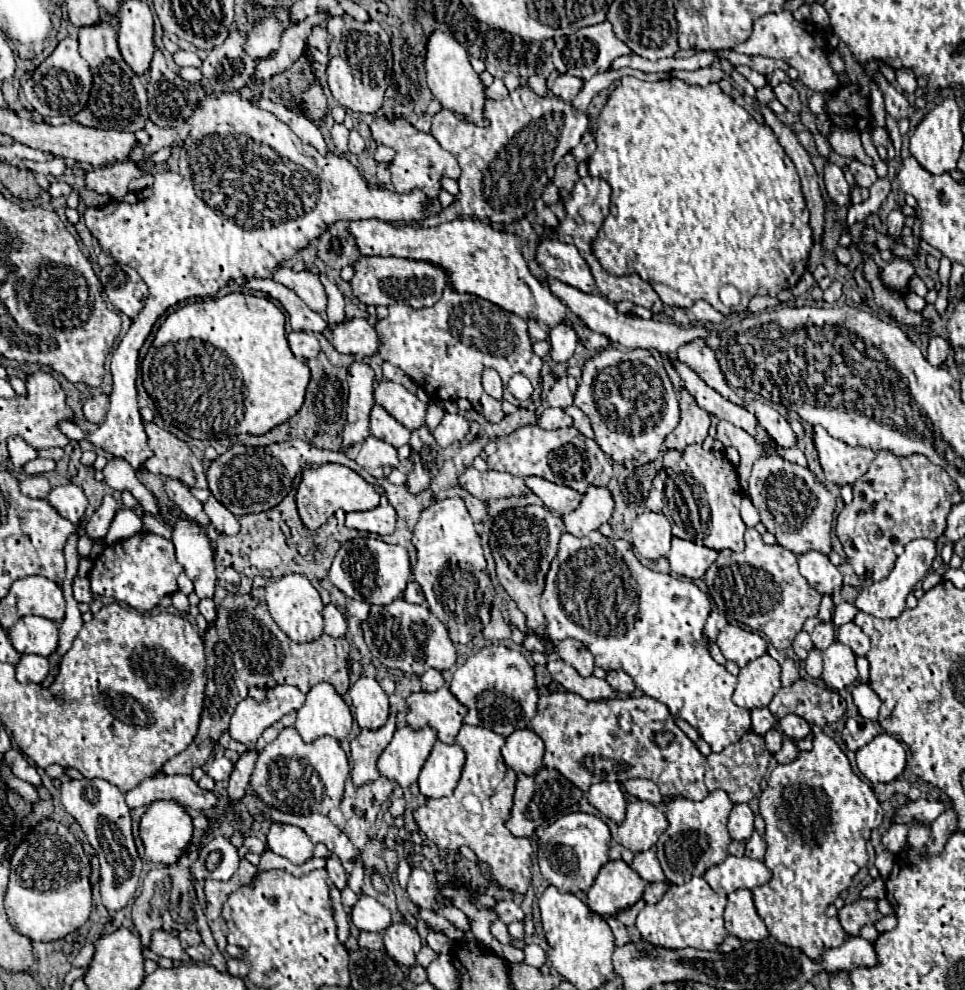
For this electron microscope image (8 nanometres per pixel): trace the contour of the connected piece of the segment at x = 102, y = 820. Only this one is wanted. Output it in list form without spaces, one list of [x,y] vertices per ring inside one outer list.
[[[80,779],[62,783],[62,805],[78,821],[100,859],[100,893],[104,907],[110,913],[124,909],[134,899],[142,873],[142,859],[134,845],[130,809],[124,795],[104,779]]]

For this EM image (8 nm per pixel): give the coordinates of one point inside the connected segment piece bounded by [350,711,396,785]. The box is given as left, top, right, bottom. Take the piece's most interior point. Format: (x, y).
(366, 747)

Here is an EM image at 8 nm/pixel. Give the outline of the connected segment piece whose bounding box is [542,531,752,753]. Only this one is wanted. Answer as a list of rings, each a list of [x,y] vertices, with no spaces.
[[[592,531],[582,539],[564,533],[558,555],[546,575],[542,611],[552,641],[562,641],[566,637],[578,639],[594,655],[596,667],[602,667],[604,671],[626,671],[644,695],[666,703],[674,717],[688,721],[714,753],[720,753],[750,731],[750,711],[732,701],[736,677],[718,665],[708,653],[710,643],[702,631],[710,615],[708,597],[692,581],[680,581],[668,573],[656,573],[644,567],[636,559],[628,541],[608,539],[598,531]]]

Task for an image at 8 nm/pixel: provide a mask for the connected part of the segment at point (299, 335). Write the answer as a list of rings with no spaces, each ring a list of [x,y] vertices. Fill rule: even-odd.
[[[292,331],[288,335],[288,343],[290,343],[292,353],[300,359],[312,359],[312,357],[318,357],[320,353],[320,343],[316,335],[308,331]]]

